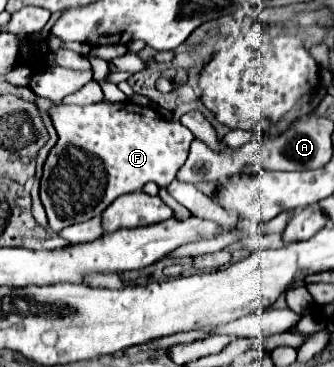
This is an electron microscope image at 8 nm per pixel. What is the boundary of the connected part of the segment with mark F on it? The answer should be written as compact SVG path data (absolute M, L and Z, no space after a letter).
M103 100L89 106L53 104L49 116L59 140L43 164L41 202L53 232L99 216L115 198L137 192L147 182L167 186L185 164L195 138L179 122L163 120L159 110L129 100L117 104Z

